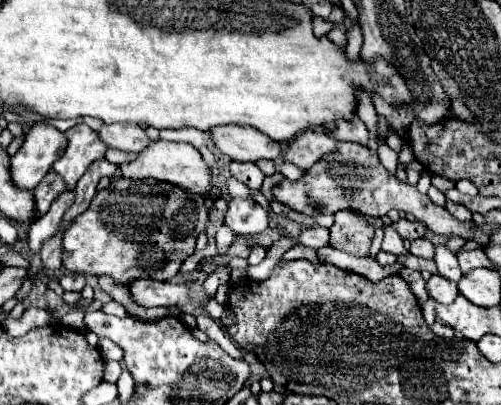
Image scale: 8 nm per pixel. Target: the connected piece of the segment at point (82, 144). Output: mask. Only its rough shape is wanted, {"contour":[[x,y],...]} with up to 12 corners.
{"contour":[[88,125],[68,129],[66,153],[52,169],[74,191],[108,147]]}

